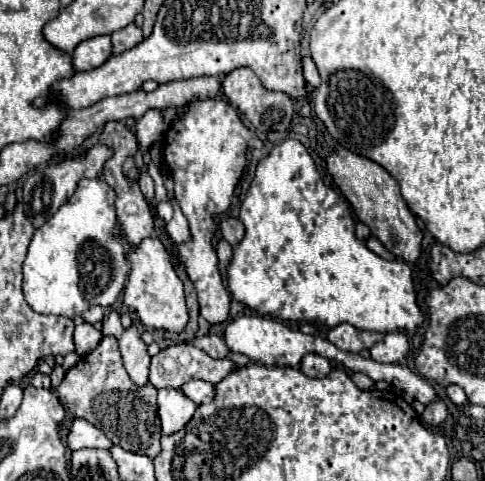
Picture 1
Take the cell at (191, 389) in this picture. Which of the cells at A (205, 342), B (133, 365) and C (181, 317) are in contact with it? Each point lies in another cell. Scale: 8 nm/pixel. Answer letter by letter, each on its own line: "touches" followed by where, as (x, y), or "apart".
A: apart
B: apart
C: apart

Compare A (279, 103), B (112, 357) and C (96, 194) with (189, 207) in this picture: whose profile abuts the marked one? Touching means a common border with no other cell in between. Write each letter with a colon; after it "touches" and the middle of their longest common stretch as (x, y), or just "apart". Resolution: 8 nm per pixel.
A: touches (232, 105)
B: apart
C: apart

